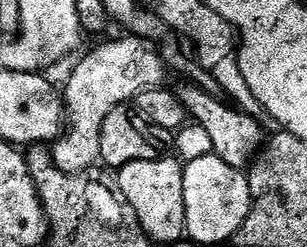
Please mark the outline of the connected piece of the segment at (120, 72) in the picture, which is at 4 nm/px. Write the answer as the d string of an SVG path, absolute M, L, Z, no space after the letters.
M137 37L122 38L87 54L74 67L63 88L65 128L51 147L52 159L63 172L75 174L90 170L100 160L100 135L105 117L141 92L156 90L164 84L167 66L158 52Z

